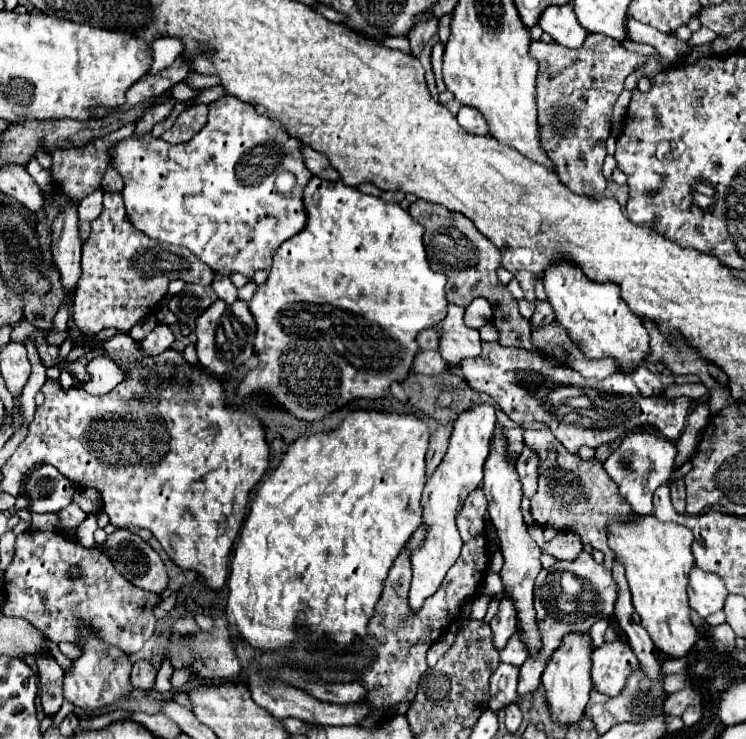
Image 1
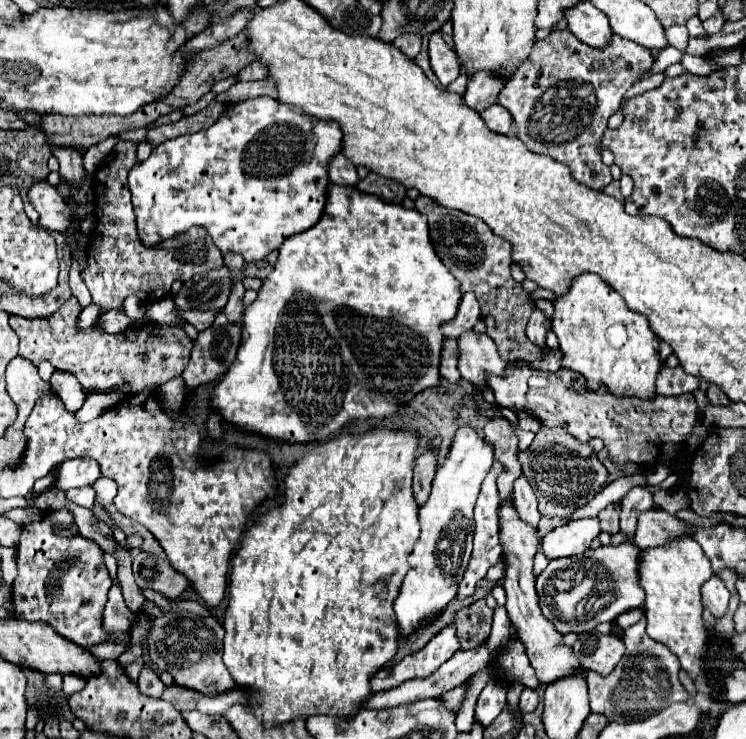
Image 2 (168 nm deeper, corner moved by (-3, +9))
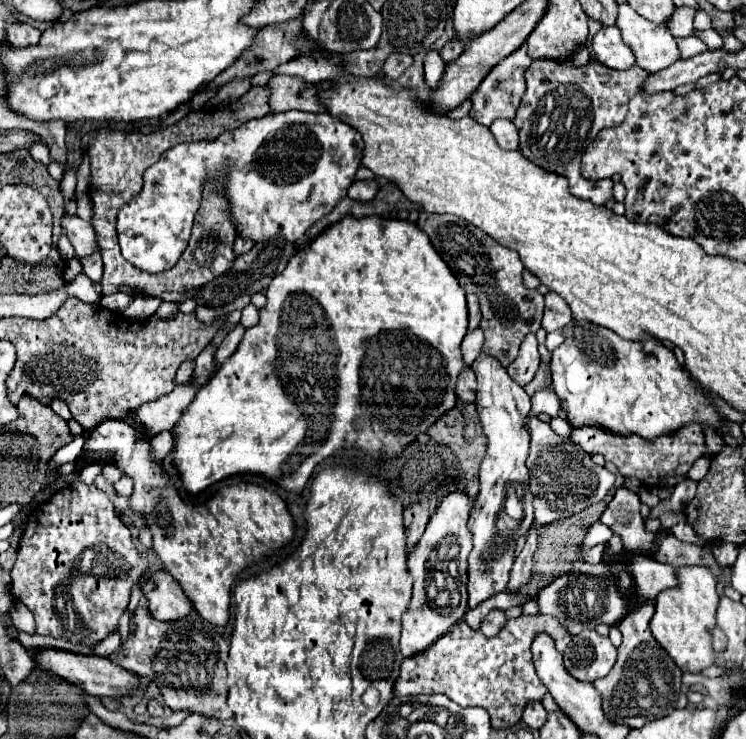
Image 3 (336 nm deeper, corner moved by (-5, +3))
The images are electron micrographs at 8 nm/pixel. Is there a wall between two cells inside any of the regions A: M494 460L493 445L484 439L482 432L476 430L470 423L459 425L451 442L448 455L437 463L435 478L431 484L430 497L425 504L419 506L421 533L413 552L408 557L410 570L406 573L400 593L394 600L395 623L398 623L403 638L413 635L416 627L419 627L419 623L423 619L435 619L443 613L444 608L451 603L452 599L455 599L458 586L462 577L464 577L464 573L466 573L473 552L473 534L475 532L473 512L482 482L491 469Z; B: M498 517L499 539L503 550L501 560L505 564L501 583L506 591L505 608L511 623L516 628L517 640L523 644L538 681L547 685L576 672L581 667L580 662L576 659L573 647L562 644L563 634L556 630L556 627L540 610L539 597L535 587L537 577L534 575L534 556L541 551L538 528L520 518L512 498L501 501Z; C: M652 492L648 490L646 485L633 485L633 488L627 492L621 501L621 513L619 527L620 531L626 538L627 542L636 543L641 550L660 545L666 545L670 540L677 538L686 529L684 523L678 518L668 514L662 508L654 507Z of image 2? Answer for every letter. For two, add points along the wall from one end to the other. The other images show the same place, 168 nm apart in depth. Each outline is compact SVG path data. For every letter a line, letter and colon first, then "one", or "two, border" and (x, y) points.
A: one
B: one
C: two, border (653, 507), (645, 509), (637, 516), (633, 541)

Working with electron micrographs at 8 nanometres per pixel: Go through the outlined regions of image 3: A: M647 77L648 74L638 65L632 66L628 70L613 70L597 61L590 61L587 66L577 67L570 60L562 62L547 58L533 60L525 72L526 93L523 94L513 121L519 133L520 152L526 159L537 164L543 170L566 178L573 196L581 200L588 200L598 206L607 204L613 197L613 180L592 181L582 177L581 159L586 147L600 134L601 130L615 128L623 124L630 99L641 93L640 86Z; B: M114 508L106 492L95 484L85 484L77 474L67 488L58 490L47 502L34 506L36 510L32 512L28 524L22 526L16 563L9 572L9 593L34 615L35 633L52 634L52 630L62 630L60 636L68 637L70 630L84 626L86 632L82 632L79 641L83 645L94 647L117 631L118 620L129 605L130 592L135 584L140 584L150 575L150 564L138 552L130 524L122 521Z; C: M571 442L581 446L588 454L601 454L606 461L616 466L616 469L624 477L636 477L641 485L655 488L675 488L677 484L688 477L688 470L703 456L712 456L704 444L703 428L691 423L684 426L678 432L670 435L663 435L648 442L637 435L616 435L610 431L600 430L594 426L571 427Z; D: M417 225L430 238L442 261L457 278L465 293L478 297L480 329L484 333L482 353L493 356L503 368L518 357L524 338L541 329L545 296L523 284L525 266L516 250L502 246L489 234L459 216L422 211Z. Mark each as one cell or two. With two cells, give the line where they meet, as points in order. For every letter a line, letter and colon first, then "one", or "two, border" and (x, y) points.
A: one
B: one
C: one
D: one

